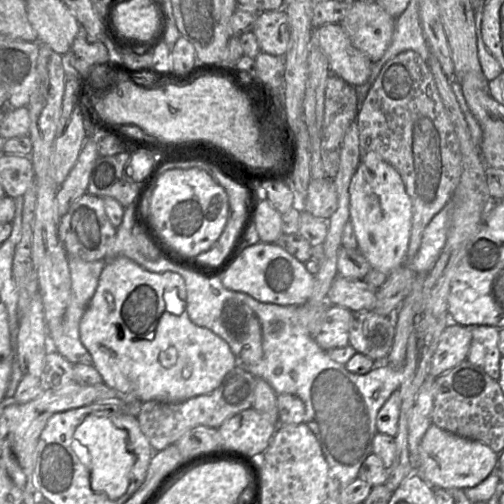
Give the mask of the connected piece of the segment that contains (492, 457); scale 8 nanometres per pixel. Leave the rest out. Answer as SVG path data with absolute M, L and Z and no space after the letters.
M431 424L419 445L417 471L433 488L466 489L485 480L498 468L499 454L481 441L465 438Z

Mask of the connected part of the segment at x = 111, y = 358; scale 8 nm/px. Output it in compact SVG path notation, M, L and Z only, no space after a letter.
M117 257L108 261L98 280L96 291L81 318L79 325L80 340L92 356L92 365L103 378L103 383L125 394L137 397L141 402L183 402L190 398L208 394L215 390L229 371L236 366L236 359L229 345L221 337L207 328L195 325L186 311L186 287L183 278L174 272L150 272L126 257Z

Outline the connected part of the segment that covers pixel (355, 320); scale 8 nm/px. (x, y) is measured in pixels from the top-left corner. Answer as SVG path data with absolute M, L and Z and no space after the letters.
M353 311L349 345L374 361L385 360L394 343L396 312L383 316L374 311Z

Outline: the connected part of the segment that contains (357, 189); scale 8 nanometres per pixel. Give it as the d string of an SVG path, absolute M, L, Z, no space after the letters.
M369 152L360 164L349 187L349 214L358 243L358 250L373 269L390 274L405 263L412 228L412 202L399 172L377 153Z

